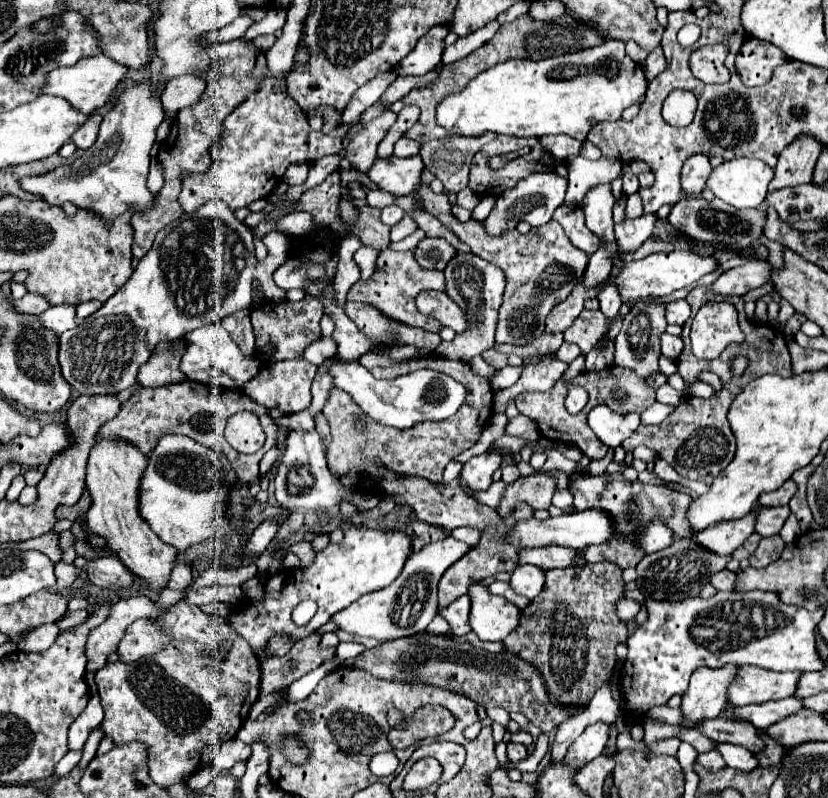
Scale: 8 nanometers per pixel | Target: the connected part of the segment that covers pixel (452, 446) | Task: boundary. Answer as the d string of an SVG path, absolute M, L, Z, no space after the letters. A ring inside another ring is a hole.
M436 356L410 360L408 364L400 364L394 368L373 368L372 374L378 379L394 379L406 372L418 370L418 368L432 368L432 370L450 374L452 378L456 378L458 382L462 382L468 388L466 402L456 412L456 416L450 416L448 420L440 420L440 422L420 422L418 426L412 426L408 430L386 428L386 426L378 426L378 422L364 416L362 410L352 402L352 398L346 392L342 392L340 388L332 388L330 398L324 406L324 416L326 416L326 420L330 424L330 432L332 432L332 442L328 446L328 466L332 472L338 472L342 476L344 472L356 468L364 476L364 488L368 488L368 482L370 482L368 478L372 478L376 474L376 472L370 472L368 464L372 464L372 460L376 460L398 474L414 474L414 476L424 476L430 482L440 482L444 466L454 456L458 456L460 452L464 452L466 448L474 446L480 440L482 430L490 418L490 404L492 404L490 380L474 374L468 362L454 362L454 360L444 360L444 358L436 358ZM354 418L366 420L366 432L354 430Z

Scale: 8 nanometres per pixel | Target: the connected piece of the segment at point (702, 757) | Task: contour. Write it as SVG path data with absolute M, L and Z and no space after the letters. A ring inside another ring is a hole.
M710 750L710 752L702 752L702 754L698 754L696 762L698 762L702 768L710 770L710 772L722 770L722 768L726 766L726 764L724 764L724 758L720 756L720 752L718 752L718 750Z

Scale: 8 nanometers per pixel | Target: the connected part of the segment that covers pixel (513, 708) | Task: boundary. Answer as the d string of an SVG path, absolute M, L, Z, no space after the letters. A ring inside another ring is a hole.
M422 632L398 640L388 640L378 644L376 648L362 652L356 658L342 662L342 666L364 668L368 674L384 680L430 684L458 694L466 692L468 698L480 702L480 706L484 708L500 706L508 712L522 712L542 732L552 732L570 716L576 716L578 712L586 710L586 704L582 704L582 708L558 708L558 704L550 700L550 694L546 692L546 684L542 680L542 672L538 672L534 664L514 654L508 656L486 652L482 648L472 646L470 642L458 644L448 634Z

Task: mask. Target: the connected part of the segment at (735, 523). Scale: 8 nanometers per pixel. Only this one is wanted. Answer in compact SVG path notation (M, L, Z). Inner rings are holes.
M760 504L754 506L754 510L744 518L726 520L726 522L720 522L718 526L706 528L700 534L700 542L704 544L704 548L716 554L732 554L754 532L754 520L756 520L758 508Z

